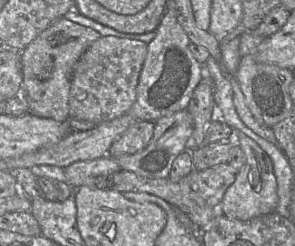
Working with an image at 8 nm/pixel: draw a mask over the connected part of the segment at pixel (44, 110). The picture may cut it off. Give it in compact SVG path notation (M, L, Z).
M63 16L21 51L23 75L21 97L25 100L29 113L59 122L70 119L69 93L74 68L87 48L100 37L101 34L96 30L70 21Z

